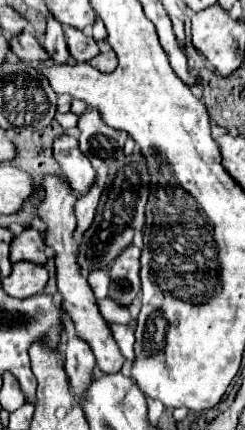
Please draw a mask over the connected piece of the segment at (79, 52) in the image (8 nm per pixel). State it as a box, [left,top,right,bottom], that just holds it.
[65,28,99,62]

